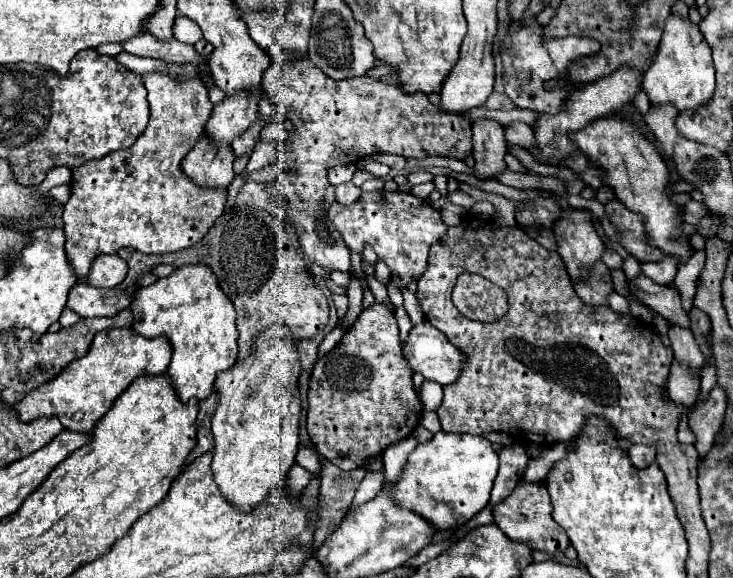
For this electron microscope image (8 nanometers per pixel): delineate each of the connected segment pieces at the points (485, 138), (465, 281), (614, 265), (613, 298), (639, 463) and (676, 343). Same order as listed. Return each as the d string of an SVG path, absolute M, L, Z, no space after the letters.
M479 119L473 123L473 159L477 179L495 179L507 165L503 161L507 141L497 121Z
M463 273L453 289L453 303L469 319L475 321L497 321L507 313L505 291L491 281Z
M606 249L602 261L609 269L621 269L623 264L622 257L614 251Z
M615 291L609 295L609 307L611 307L613 311L617 311L617 313L629 315L629 301L627 301L623 295L615 293Z
M633 445L629 449L629 459L637 469L645 469L655 461L655 449L649 445Z
M669 323L669 341L673 347L675 359L691 363L691 367L699 373L699 369L703 367L703 355L697 349L693 333L685 327L679 327L677 323Z

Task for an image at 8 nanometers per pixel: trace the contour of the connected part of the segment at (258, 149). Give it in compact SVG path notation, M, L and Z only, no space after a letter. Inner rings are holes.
M257 142L253 152L250 155L250 160L245 168L246 173L264 168L275 160L276 149L272 143Z

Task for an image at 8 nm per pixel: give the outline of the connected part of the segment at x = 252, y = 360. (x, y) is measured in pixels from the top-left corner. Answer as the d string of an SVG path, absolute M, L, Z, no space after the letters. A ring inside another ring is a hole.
M267 325L263 333L257 335L253 353L249 353L249 357L229 367L225 373L219 373L215 381L219 403L211 417L215 437L211 471L225 499L237 505L245 513L253 511L267 497L267 493L275 489L275 485L281 479L285 479L287 471L295 463L299 447L299 417L301 417L299 371L301 361L297 353L297 341L289 337L289 329L285 329L285 325Z

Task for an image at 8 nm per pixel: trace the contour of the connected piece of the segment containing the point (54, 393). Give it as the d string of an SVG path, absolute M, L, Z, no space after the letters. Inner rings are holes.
M107 329L99 331L91 343L91 349L79 361L69 363L59 377L41 385L29 393L21 403L13 405L21 421L33 421L37 417L57 417L65 429L89 433L95 423L111 409L115 399L131 385L139 375L165 373L171 361L171 343L167 337L141 337L133 329Z

